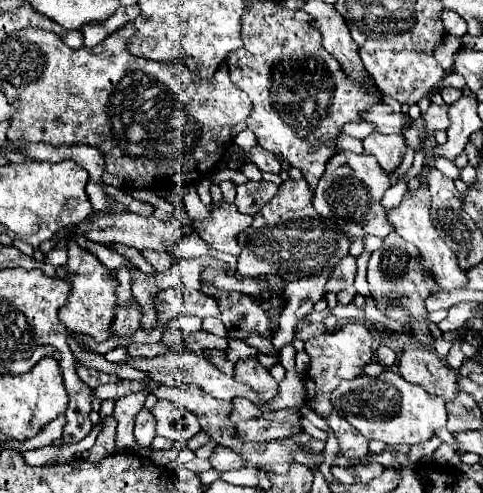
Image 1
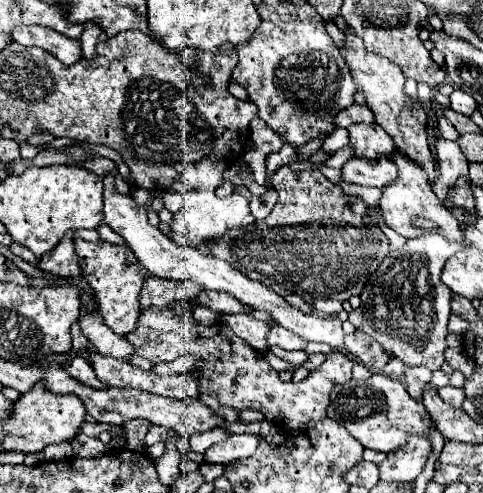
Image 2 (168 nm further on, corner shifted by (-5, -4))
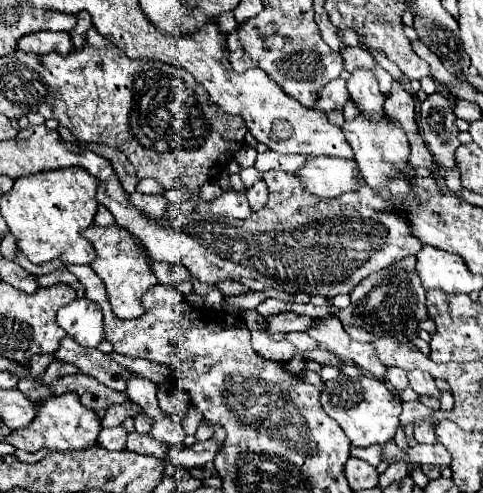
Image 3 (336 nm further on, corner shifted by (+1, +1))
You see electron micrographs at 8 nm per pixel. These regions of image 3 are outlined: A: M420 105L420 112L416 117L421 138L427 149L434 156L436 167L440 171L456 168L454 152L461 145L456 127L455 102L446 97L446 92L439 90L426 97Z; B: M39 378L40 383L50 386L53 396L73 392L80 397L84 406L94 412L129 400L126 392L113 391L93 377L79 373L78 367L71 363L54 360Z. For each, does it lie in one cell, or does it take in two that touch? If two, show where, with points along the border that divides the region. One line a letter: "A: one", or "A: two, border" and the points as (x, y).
A: one
B: two, border (78, 372), (61, 376), (49, 385)

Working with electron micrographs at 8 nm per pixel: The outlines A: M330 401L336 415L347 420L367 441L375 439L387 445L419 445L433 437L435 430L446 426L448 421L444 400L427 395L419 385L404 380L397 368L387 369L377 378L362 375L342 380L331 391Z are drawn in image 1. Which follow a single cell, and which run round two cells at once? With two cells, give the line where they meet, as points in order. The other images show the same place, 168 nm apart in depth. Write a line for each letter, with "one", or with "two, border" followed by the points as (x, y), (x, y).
A: one

